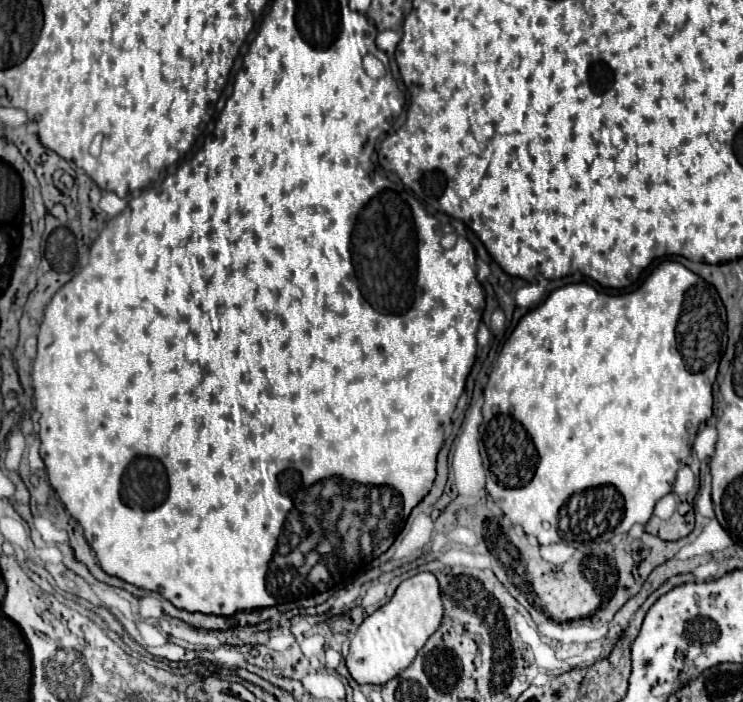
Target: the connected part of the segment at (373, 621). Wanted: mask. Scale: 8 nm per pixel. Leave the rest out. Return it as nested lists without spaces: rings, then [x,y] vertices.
[[[419,572],[399,584],[391,602],[367,616],[351,638],[347,668],[357,684],[387,684],[403,672],[443,622],[439,582],[431,572]]]

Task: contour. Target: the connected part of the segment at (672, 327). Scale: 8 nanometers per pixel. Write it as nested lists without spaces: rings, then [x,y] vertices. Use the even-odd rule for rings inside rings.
[[[671,260],[659,264],[635,292],[605,294],[605,292],[597,292],[593,286],[583,282],[569,284],[553,290],[543,304],[539,304],[529,314],[525,314],[517,324],[517,328],[507,338],[507,342],[503,344],[503,350],[489,374],[489,384],[487,384],[485,402],[483,402],[483,424],[479,426],[479,432],[483,434],[483,446],[487,446],[487,456],[491,458],[491,466],[489,466],[491,478],[487,482],[487,490],[495,500],[495,504],[503,510],[503,514],[509,516],[509,520],[515,526],[521,526],[527,536],[535,536],[541,546],[549,546],[557,542],[573,548],[579,548],[581,544],[599,544],[603,542],[605,536],[611,538],[615,534],[629,532],[635,524],[647,524],[647,520],[653,514],[655,502],[671,492],[677,470],[683,464],[687,464],[687,458],[691,454],[689,422],[697,422],[697,428],[699,428],[701,422],[711,418],[711,406],[713,406],[711,388],[713,388],[715,374],[721,360],[719,344],[723,344],[723,340],[727,338],[725,322],[727,322],[725,308],[717,290],[711,284],[707,284],[703,278],[687,270],[683,264],[671,262]],[[499,486],[507,494],[499,494]],[[563,504],[565,504],[565,514],[561,518],[559,510],[563,508]]]

